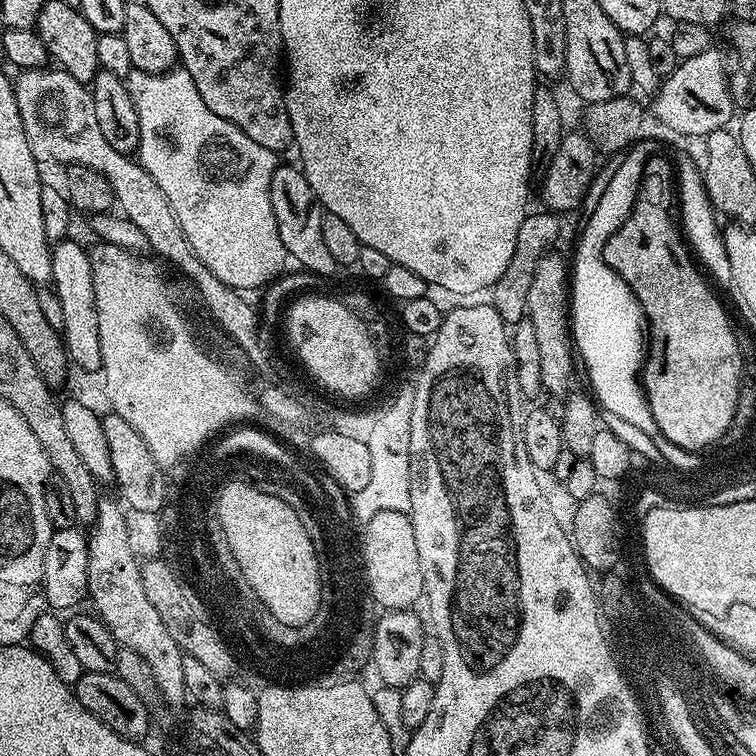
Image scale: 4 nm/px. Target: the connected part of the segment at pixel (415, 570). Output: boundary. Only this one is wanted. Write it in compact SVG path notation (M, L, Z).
M382 510L362 524L358 549L363 579L371 582L385 610L408 610L421 603L424 595L422 566L418 562L418 542L414 542L411 515L398 510Z

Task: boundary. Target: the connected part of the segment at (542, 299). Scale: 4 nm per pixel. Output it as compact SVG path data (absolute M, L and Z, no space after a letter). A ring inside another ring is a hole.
M545 254L538 262L538 270L534 270L534 282L530 282L526 318L534 322L534 331L538 337L542 389L549 397L560 398L573 387L571 384L574 341L570 327L570 268L566 260L564 264L562 257L552 255Z

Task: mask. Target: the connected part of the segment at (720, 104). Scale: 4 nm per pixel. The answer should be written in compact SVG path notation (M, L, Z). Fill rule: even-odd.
M709 46L694 57L681 59L676 69L669 76L663 77L655 93L657 118L680 136L703 138L714 130L729 127L728 119L734 111L729 77L730 68L724 65L724 56L716 46Z

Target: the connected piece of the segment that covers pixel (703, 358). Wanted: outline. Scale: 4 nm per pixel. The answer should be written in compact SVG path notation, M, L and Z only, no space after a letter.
M660 154L653 155L639 177L636 201L626 222L622 222L620 229L606 242L604 261L610 270L621 276L624 287L644 313L646 332L650 339L646 344L646 359L642 365L642 383L648 405L654 414L654 422L658 422L669 445L677 444L676 448L680 450L704 450L715 445L715 440L722 439L733 427L744 360L739 352L734 323L728 317L727 310L720 305L719 298L712 293L713 285L698 267L682 235L674 211L677 200L673 161L663 160Z

